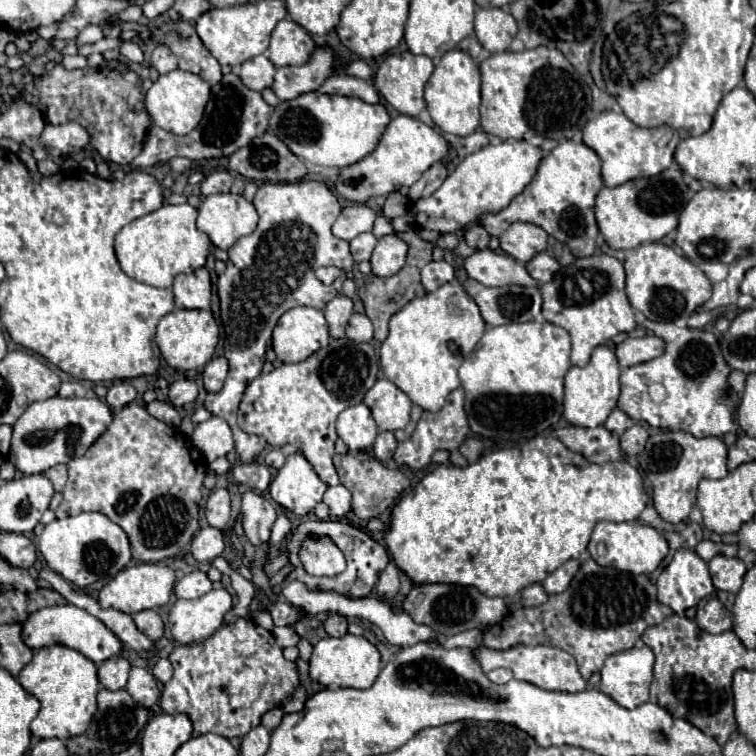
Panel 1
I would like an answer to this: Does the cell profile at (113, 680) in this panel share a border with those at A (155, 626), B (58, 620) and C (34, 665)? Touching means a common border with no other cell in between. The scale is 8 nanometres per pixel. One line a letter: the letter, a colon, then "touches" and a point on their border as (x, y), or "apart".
A: apart
B: touches (109, 658)
C: touches (97, 676)

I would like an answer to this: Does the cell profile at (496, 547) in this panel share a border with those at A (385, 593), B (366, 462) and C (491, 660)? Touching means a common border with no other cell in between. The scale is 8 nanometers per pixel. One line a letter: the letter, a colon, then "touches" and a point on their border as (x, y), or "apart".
A: touches (396, 565)
B: touches (399, 497)
C: apart

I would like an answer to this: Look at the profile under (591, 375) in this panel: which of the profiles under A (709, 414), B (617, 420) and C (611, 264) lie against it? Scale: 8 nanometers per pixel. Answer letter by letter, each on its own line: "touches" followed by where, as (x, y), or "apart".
A: touches (619, 387)
B: touches (608, 415)
C: touches (590, 356)

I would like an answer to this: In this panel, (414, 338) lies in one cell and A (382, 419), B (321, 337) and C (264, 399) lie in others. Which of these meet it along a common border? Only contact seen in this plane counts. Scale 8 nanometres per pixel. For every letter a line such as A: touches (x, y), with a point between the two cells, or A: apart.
A: touches (398, 387)
B: apart
C: touches (377, 362)

